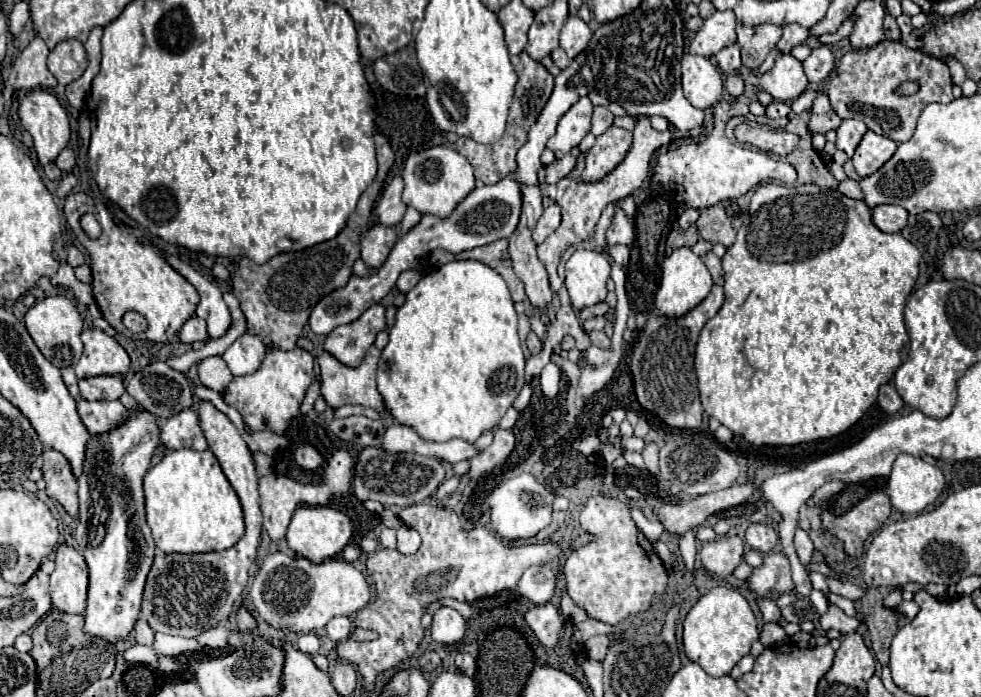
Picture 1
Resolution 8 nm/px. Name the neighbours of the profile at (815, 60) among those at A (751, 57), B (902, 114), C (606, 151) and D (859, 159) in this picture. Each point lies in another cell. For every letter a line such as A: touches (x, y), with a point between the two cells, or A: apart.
A: apart
B: touches (833, 71)
C: apart
D: apart

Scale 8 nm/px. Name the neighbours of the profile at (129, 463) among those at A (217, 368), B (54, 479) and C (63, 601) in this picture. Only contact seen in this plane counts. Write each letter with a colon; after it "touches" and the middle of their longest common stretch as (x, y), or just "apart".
A: apart
B: touches (77, 500)
C: touches (88, 576)

